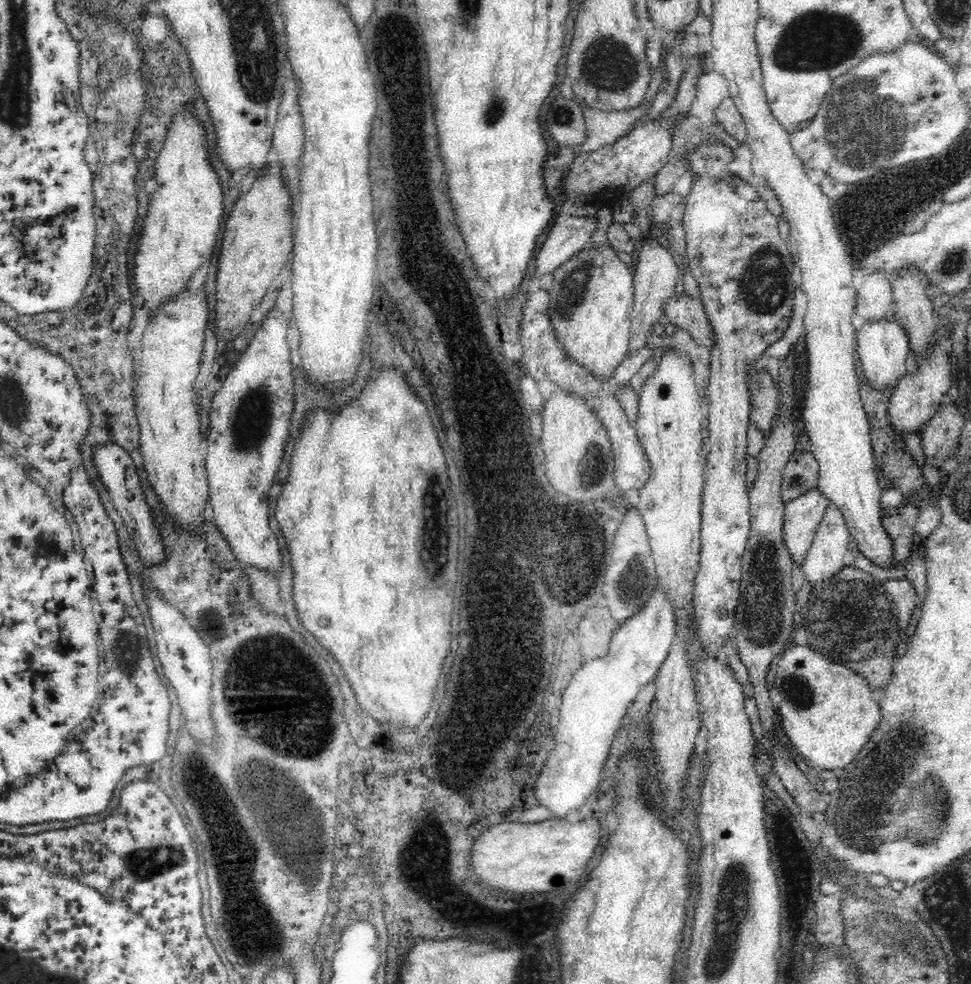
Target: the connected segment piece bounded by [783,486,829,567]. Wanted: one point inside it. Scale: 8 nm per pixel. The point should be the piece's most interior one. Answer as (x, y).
(802, 515)

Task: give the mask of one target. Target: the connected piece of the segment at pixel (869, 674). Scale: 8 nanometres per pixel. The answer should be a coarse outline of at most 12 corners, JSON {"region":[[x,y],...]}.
{"region":[[852,565],[804,592],[800,636],[884,691],[902,641]]}

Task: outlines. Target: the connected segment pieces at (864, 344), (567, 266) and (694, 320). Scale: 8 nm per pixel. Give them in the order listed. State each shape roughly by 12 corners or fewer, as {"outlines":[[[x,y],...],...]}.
{"outlines":[[[892,313],[856,334],[866,381],[894,388],[910,364]],[[610,243],[552,272],[564,353],[609,383],[627,353],[632,272]],[[672,294],[663,321],[688,331],[709,349],[714,344],[704,305]]]}

